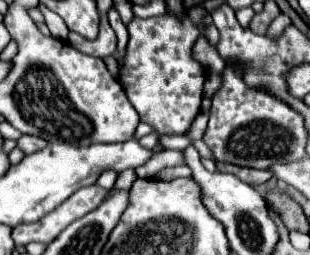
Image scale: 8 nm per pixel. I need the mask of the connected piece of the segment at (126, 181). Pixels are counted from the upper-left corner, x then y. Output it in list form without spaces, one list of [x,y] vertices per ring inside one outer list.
[[[125,170],[125,172],[119,174],[119,178],[117,178],[117,182],[115,182],[115,188],[125,188],[125,190],[129,190],[135,180],[137,180],[135,170]]]

